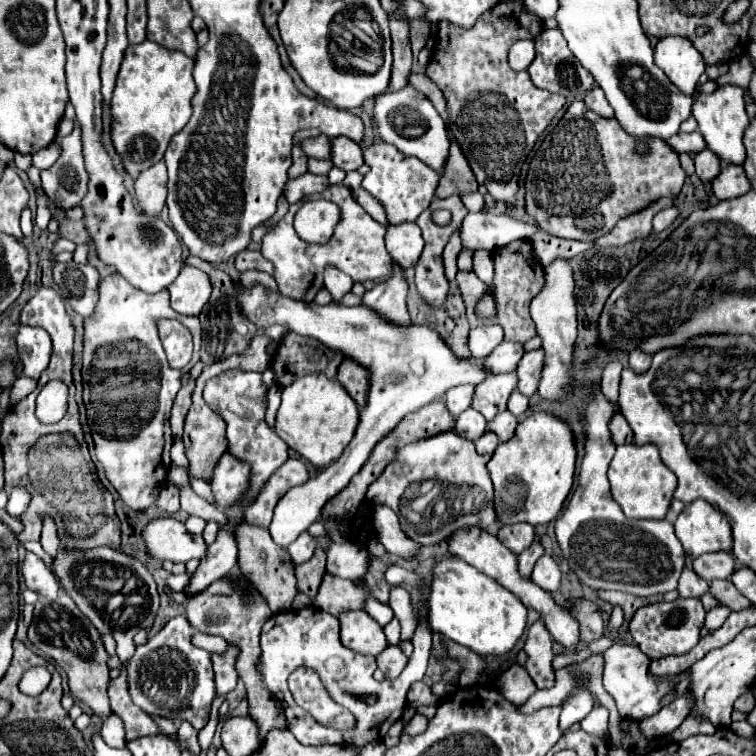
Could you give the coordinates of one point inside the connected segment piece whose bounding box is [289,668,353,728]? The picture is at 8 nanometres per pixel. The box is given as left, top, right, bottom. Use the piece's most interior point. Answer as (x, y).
(305, 685)

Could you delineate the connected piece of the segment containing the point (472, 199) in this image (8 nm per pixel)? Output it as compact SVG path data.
M473 192L473 194L467 194L467 196L461 196L465 208L469 212L479 212L483 208L483 196L479 192Z

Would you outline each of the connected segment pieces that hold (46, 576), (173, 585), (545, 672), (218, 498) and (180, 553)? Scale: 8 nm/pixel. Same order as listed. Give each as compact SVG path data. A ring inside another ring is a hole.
M27 552L23 564L21 564L21 578L25 588L37 592L43 598L55 600L59 592L59 584L53 576L53 572L45 566L41 558L37 558L33 552Z
M179 574L179 576L169 576L167 578L167 586L175 592L183 592L189 586L189 574Z
M539 620L527 630L527 640L525 640L525 670L533 678L537 688L551 688L555 684L555 672L553 672L553 640Z
M225 452L215 468L215 476L211 480L211 490L215 494L215 504L219 508L227 508L231 504L239 504L249 484L249 466L241 464L235 456Z
M169 518L149 522L143 530L143 542L149 554L163 562L187 562L189 558L201 560L207 556L203 536L189 534L181 522Z

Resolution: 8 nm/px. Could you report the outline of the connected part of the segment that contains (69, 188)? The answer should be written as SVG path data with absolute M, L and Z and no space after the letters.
M75 126L75 130L65 136L65 138L55 138L55 142L61 148L61 156L59 160L47 168L41 170L41 186L45 190L45 194L49 196L49 200L53 202L55 208L59 210L69 210L73 206L77 206L81 202L81 196L85 196L85 188L87 188L87 172L83 166L83 148L81 148L81 130Z

